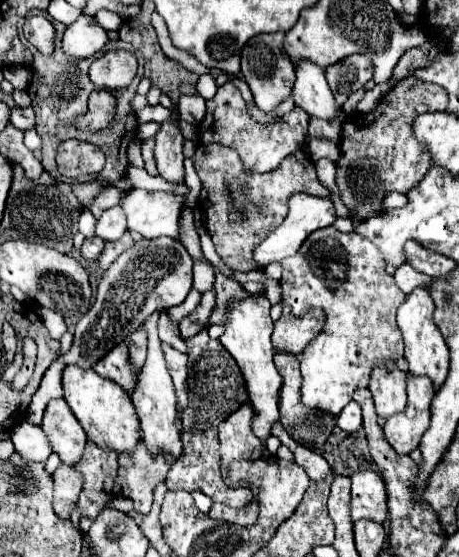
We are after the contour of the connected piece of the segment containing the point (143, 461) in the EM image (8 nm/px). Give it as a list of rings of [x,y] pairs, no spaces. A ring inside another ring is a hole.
[[[144,442],[138,444],[134,454],[120,454],[116,486],[120,486],[118,496],[134,502],[138,514],[146,514],[152,508],[152,490],[156,484],[166,480],[166,472],[174,462],[164,454],[148,454]]]

